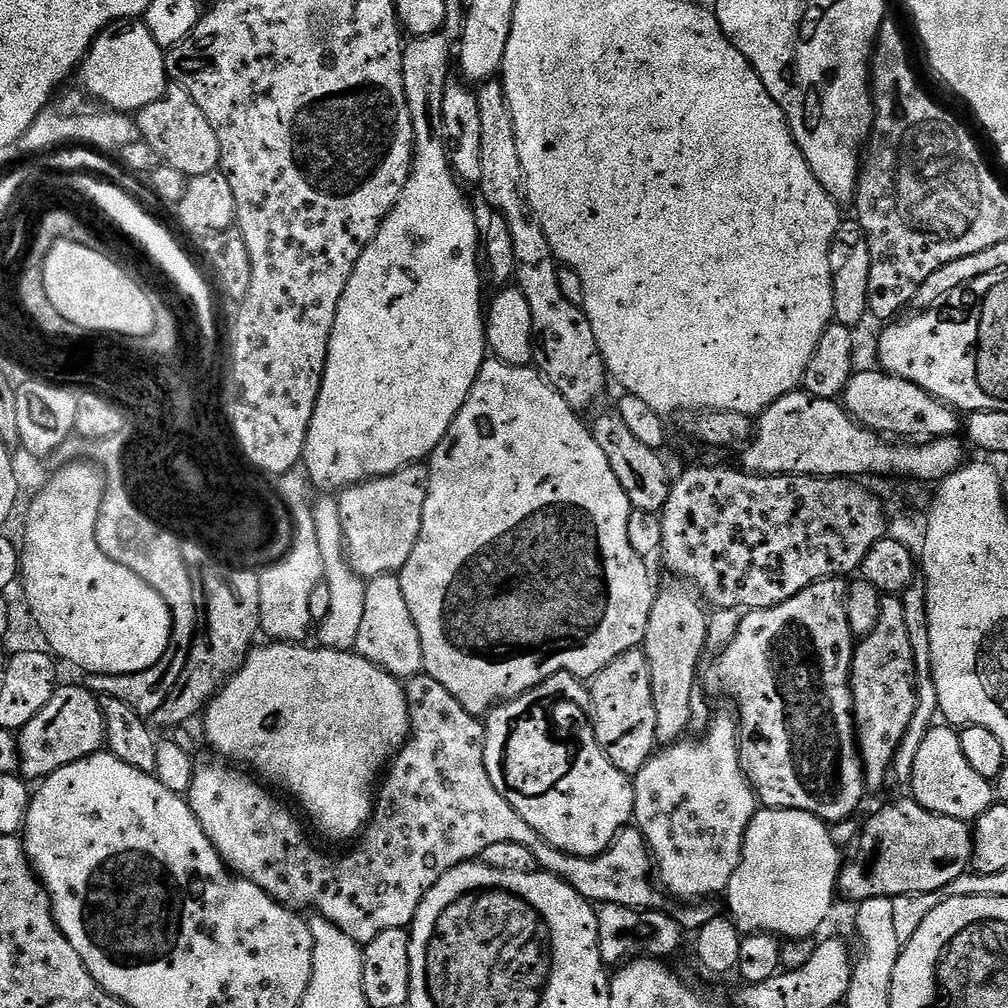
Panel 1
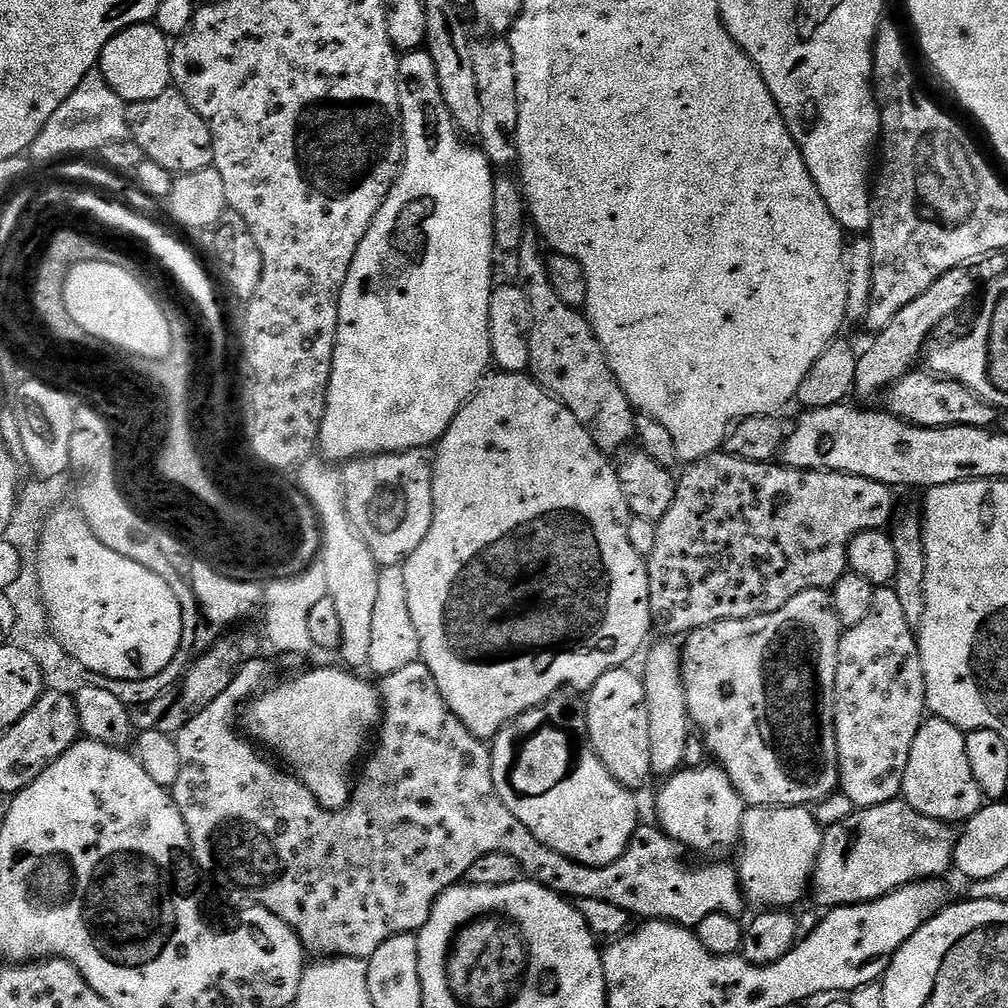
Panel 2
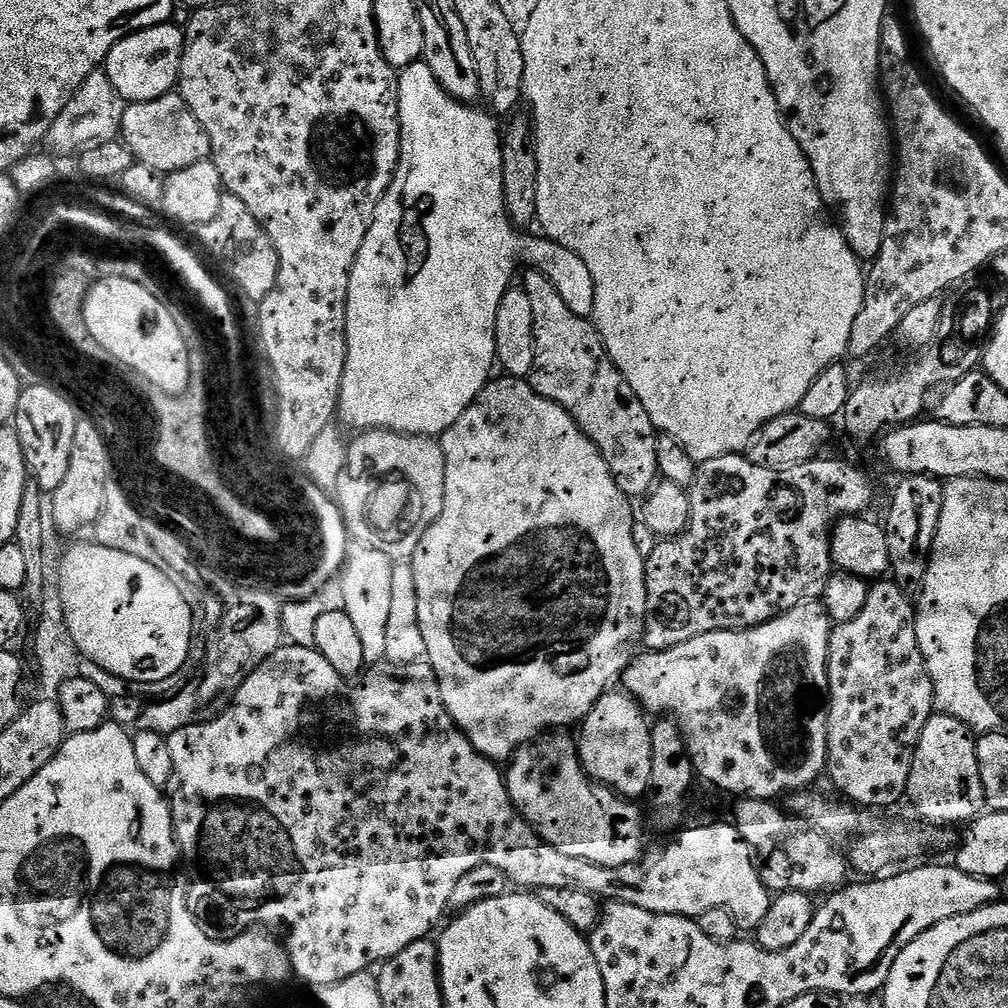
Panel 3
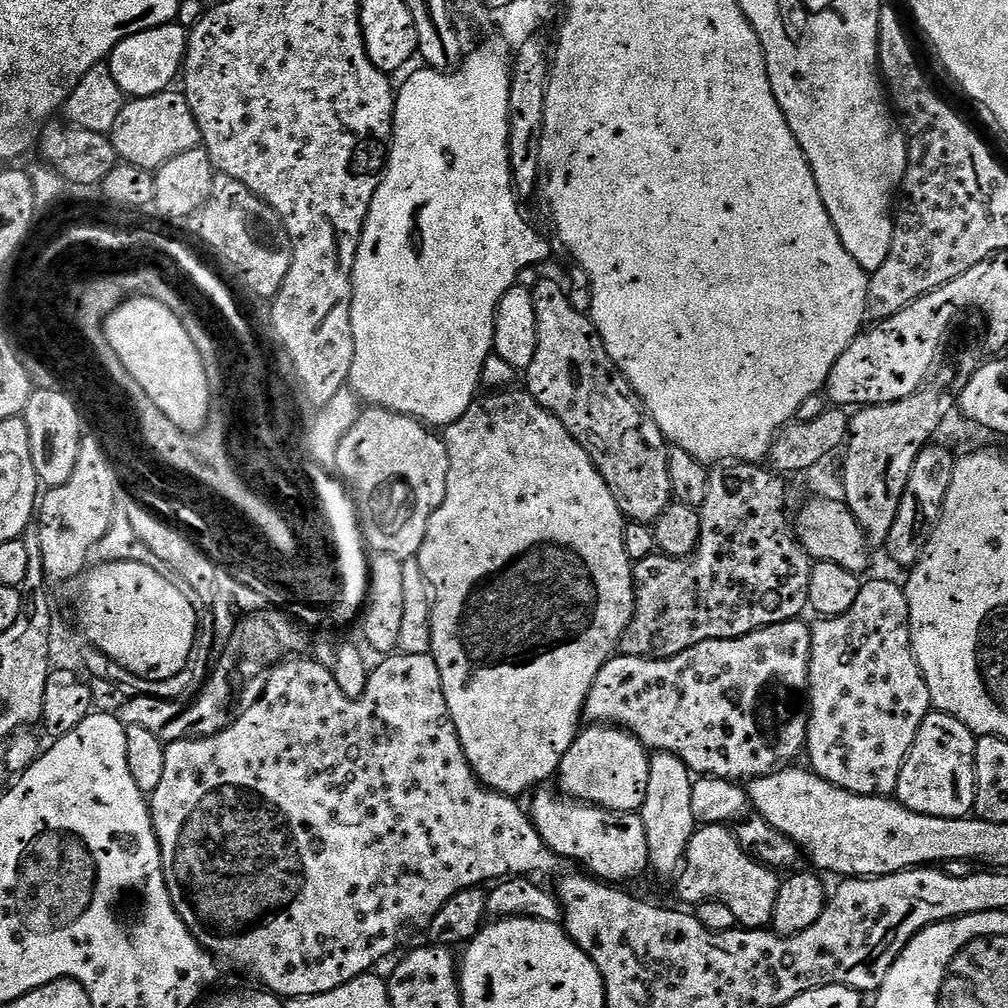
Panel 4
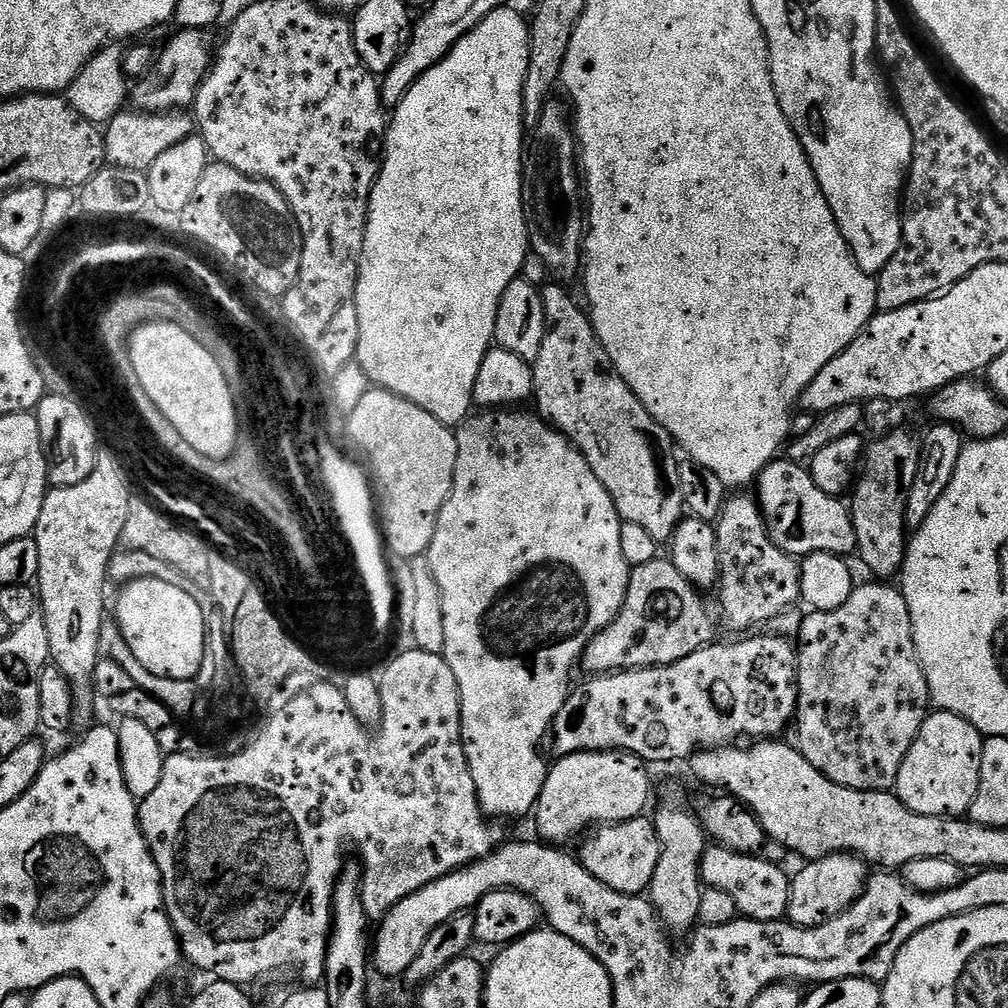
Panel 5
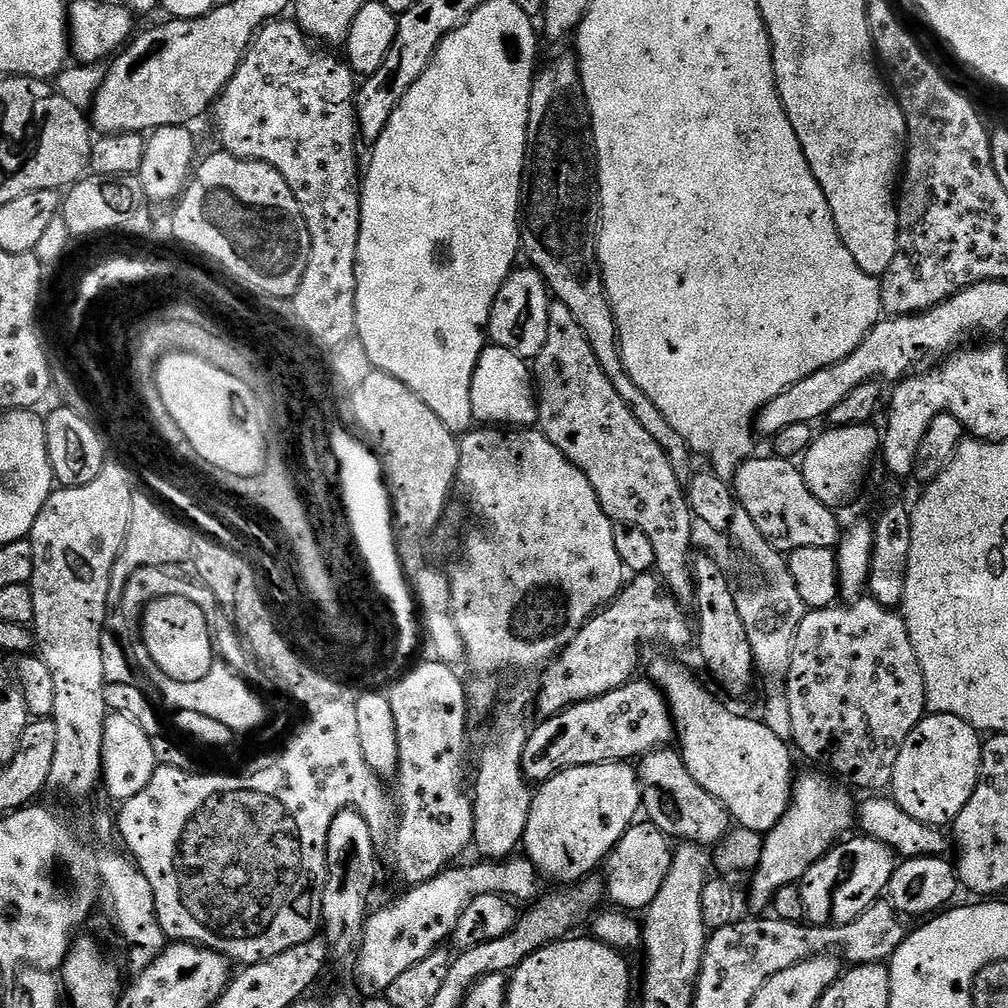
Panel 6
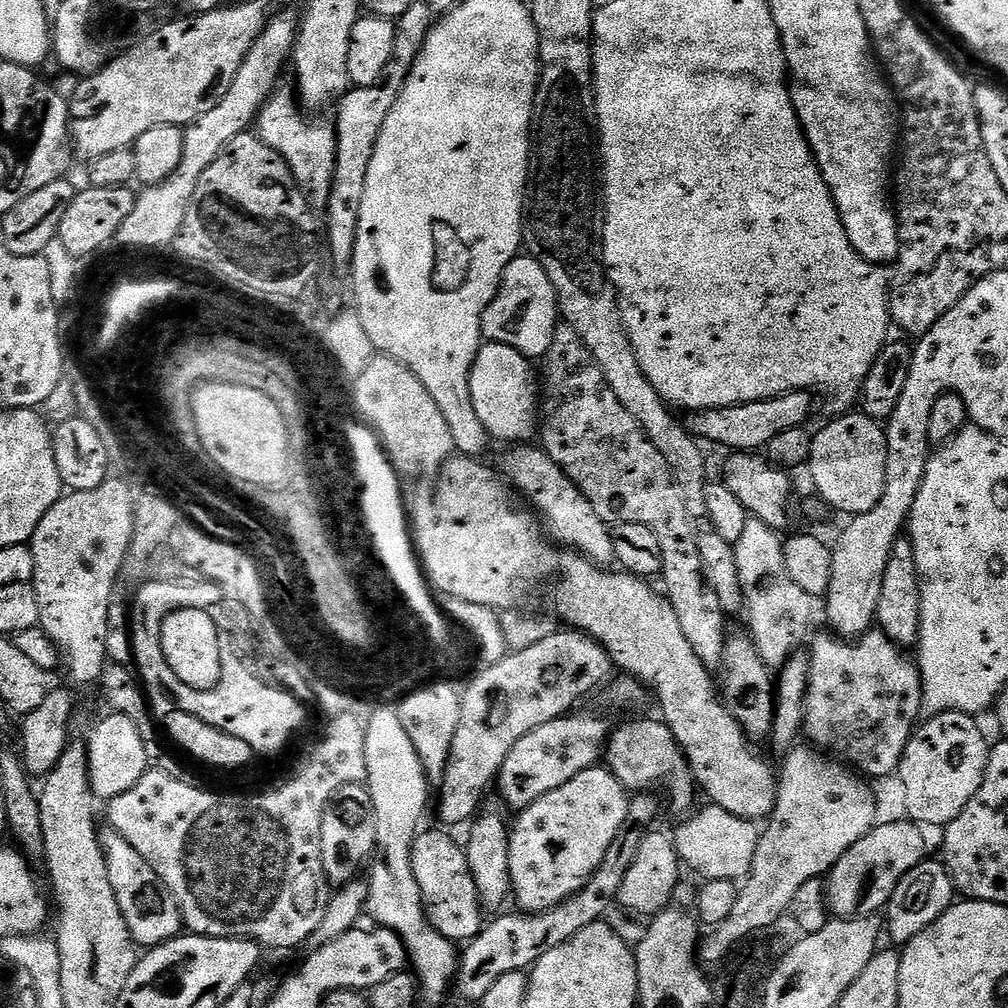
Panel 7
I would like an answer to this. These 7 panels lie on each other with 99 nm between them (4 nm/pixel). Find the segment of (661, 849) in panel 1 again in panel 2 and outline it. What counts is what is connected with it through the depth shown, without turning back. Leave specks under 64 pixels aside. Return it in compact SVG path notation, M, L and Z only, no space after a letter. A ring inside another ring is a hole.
M685 766L667 777L656 796L655 819L658 827L689 853L697 852L700 858L724 858L735 844L737 847L741 843L740 827L746 805L725 772L719 766L711 767Z

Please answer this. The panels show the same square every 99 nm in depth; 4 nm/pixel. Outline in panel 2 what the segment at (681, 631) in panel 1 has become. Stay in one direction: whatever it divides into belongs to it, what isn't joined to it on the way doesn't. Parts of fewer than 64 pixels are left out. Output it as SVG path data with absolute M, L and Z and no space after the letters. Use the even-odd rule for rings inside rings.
M664 638L661 641L661 644L653 643L647 649L648 657L647 652L643 657L642 679L650 710L650 766L657 777L667 778L685 767L688 735L694 732L694 725L692 717L688 715L684 672L680 668L681 649L677 645L675 648L671 639Z

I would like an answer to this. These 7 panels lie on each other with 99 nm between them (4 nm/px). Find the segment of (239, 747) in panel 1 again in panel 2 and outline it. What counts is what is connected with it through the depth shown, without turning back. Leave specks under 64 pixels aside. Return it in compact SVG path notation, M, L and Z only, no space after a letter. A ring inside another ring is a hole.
M339 667L312 668L281 684L273 683L246 708L247 735L257 745L265 744L270 751L277 752L279 759L318 798L320 805L333 810L347 804L354 787L352 767L368 735L377 731L382 719L377 685L367 684L362 675L347 667Z

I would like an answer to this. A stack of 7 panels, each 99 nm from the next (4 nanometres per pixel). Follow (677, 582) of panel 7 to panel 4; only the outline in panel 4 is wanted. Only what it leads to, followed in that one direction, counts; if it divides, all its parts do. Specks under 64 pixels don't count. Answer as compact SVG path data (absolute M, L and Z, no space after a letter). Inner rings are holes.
M540 280L531 289L534 298L534 314L538 318L538 346L534 350L534 362L526 369L526 390L547 412L552 412L570 430L572 437L580 443L582 450L590 454L596 469L602 474L614 502L629 521L651 525L674 497L670 486L668 449L662 430L646 410L630 382L616 368L610 358L598 330L592 324L591 315L579 312L572 305L572 297L556 280Z

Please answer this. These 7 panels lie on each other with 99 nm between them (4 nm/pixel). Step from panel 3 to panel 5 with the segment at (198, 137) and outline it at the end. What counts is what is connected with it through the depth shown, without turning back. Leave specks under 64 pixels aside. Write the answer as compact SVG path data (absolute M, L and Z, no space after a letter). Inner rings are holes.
M125 110L119 112L106 125L103 133L104 158L111 167L147 173L148 168L154 166L155 160L165 150L170 150L170 146L178 146L178 142L182 142L194 134L194 120L184 110L169 110L166 112Z

